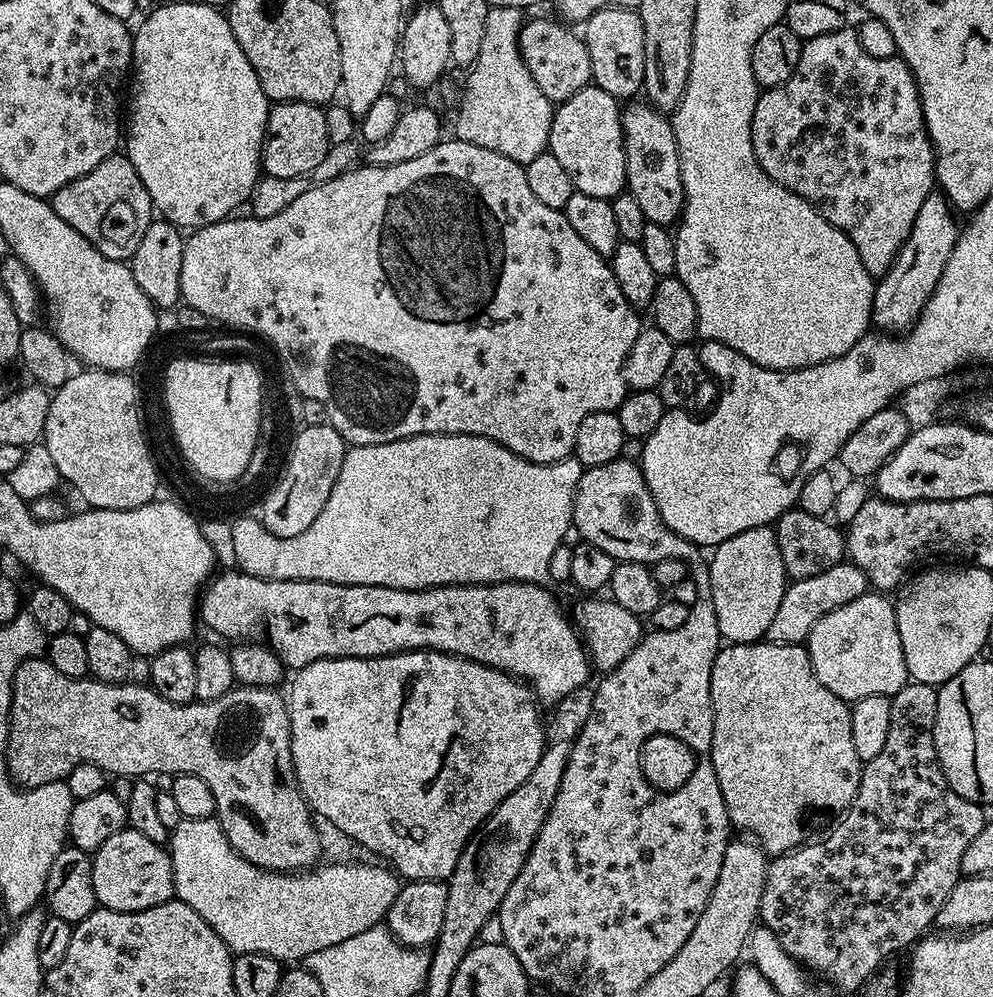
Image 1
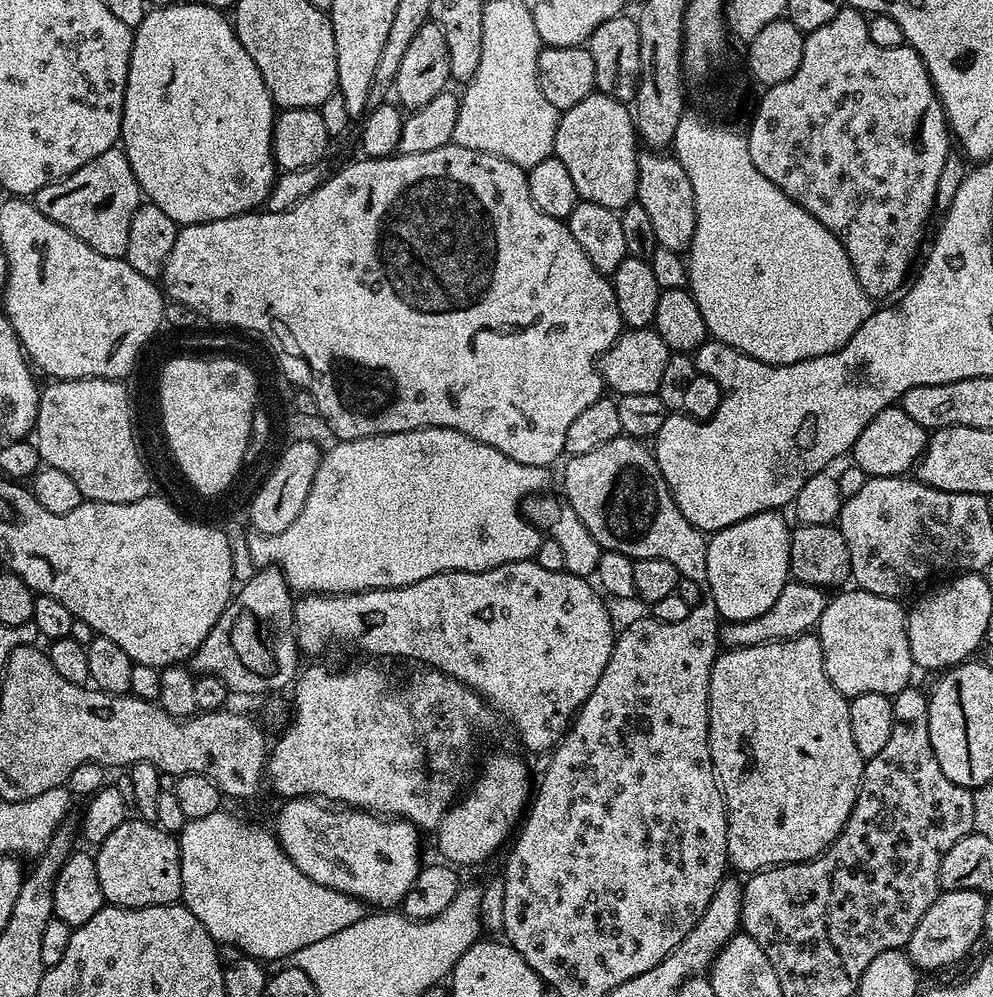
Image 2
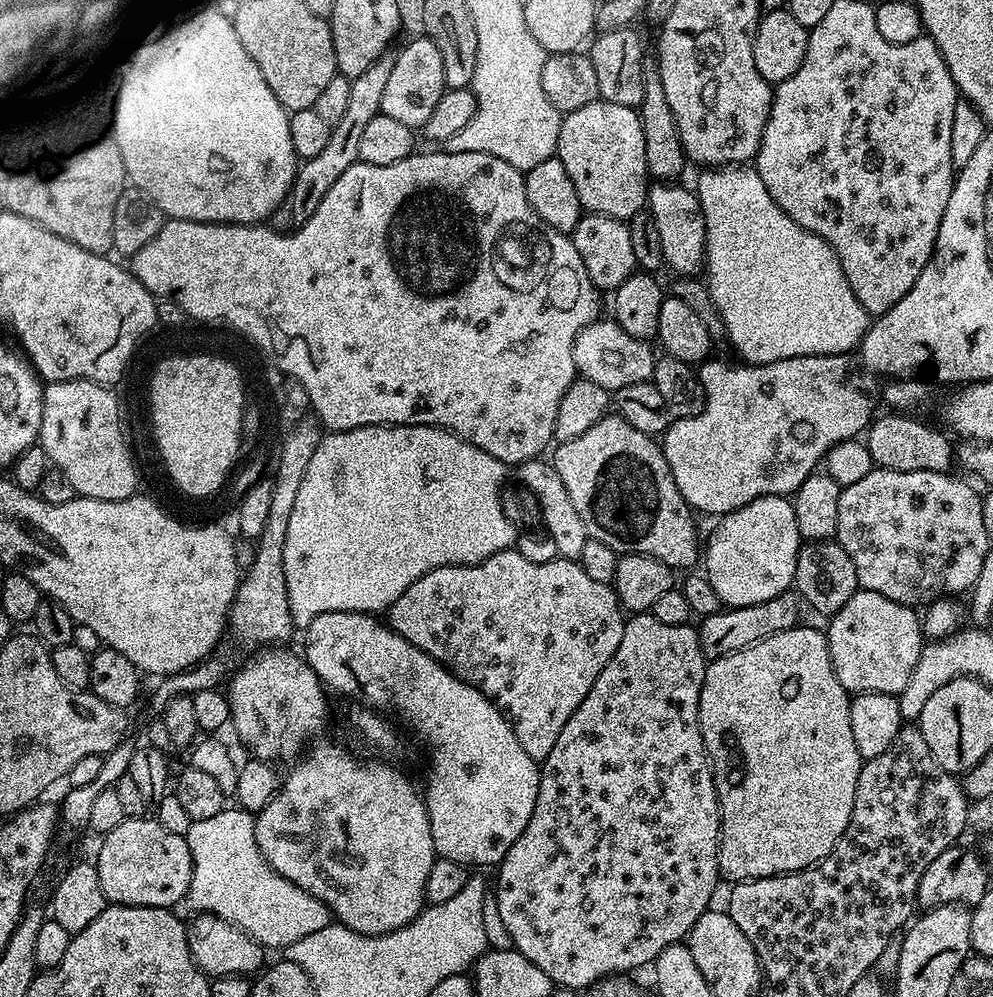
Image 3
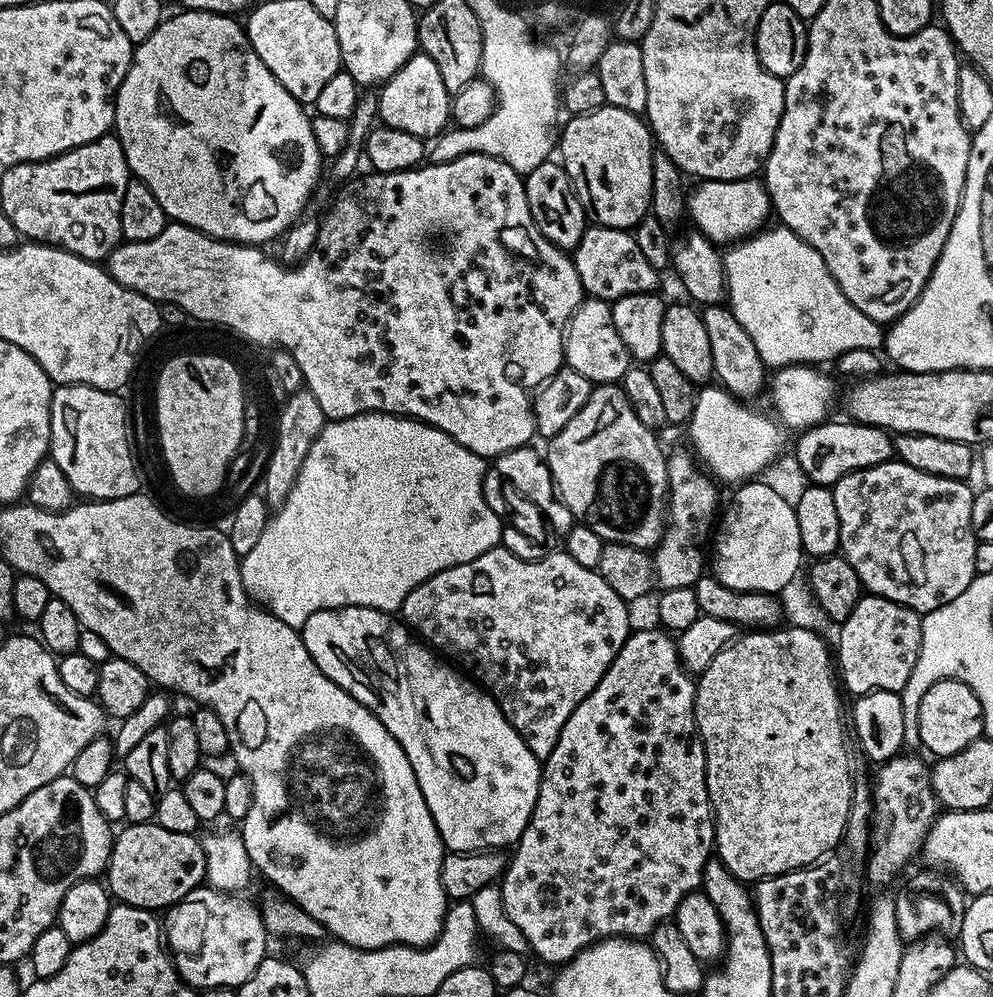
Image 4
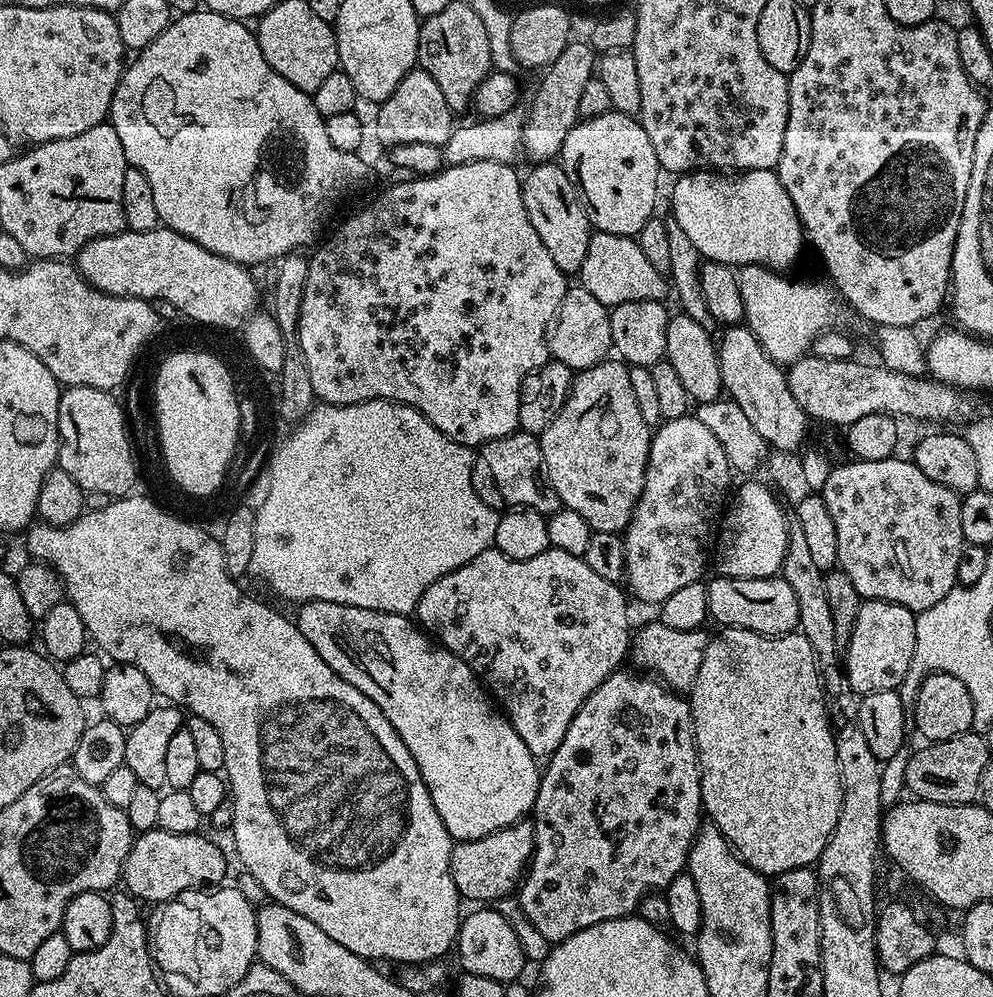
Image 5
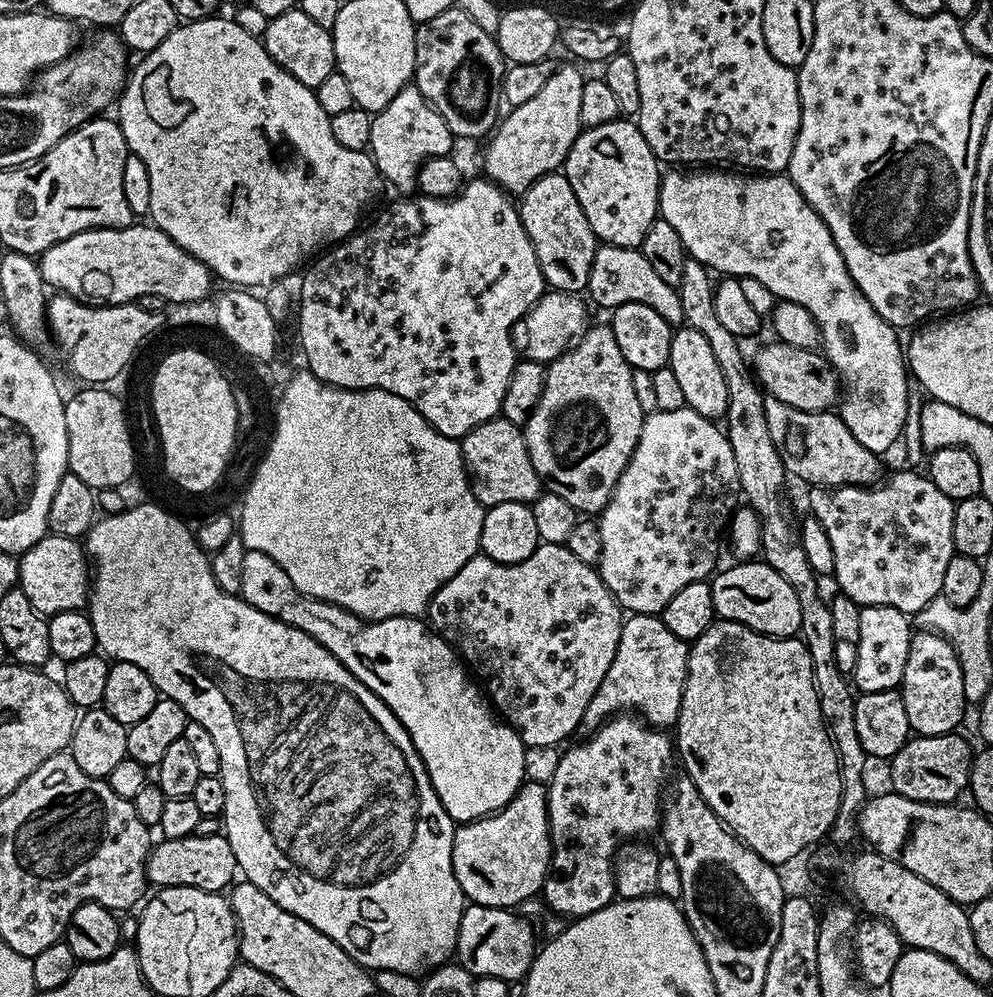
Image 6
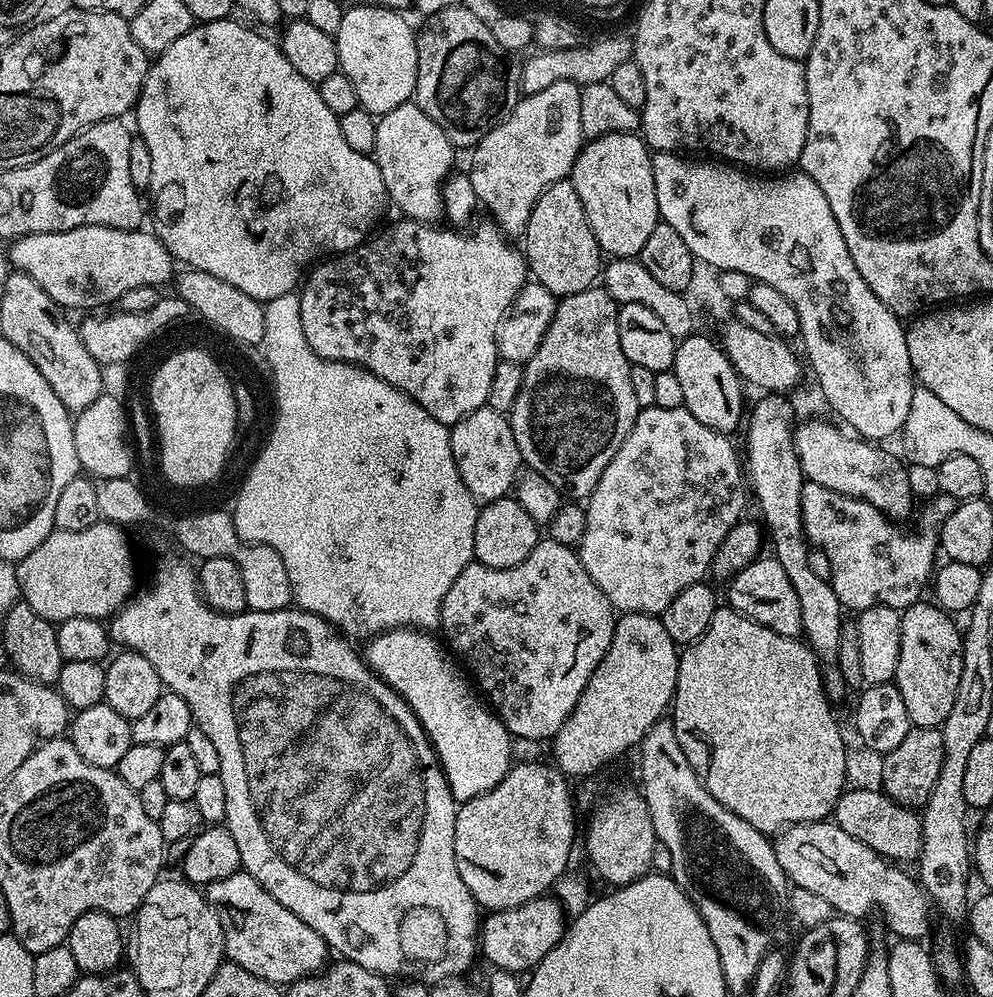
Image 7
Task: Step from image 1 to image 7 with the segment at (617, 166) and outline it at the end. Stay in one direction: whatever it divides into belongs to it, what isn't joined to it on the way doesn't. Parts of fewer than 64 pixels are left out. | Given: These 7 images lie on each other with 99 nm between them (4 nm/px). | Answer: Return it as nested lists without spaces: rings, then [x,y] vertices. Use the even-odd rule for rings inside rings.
[[[615,132],[589,139],[581,147],[570,179],[574,190],[578,190],[578,198],[582,198],[582,210],[586,210],[590,230],[594,230],[594,238],[601,253],[608,258],[639,257],[642,246],[646,246],[651,232],[654,231],[654,226],[661,223],[658,198],[654,190],[652,158],[643,139],[636,132]]]

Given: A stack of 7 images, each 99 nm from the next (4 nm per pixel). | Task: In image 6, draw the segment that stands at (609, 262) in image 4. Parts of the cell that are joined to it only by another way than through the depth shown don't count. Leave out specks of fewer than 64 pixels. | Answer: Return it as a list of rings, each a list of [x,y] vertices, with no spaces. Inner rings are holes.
[[[601,243],[594,254],[594,266],[590,266],[587,295],[592,295],[591,303],[600,308],[611,310],[626,302],[638,302],[642,306],[650,306],[657,314],[662,314],[666,322],[673,326],[684,324],[682,302],[676,293],[677,285],[663,280],[650,267],[650,262],[640,253],[639,248],[623,248],[613,244]]]

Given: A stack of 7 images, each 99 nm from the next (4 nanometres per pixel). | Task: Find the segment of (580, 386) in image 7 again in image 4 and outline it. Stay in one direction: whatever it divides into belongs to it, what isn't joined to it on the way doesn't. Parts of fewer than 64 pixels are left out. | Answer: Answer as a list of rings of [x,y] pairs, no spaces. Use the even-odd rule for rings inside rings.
[[[619,383],[598,384],[586,406],[547,445],[546,459],[561,502],[579,523],[594,530],[607,543],[652,550],[664,537],[670,495],[668,456],[660,449],[656,436],[659,435],[653,429],[638,422],[638,414],[634,414],[634,406],[630,406]]]

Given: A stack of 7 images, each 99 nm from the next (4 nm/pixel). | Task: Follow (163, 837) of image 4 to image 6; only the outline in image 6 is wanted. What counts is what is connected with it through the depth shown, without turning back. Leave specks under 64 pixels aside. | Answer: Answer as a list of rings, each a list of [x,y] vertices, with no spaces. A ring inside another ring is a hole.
[[[193,834],[173,840],[161,839],[148,853],[148,884],[156,884],[157,889],[186,886],[223,893],[238,876],[234,850],[230,850],[230,842],[223,834],[200,835]]]

